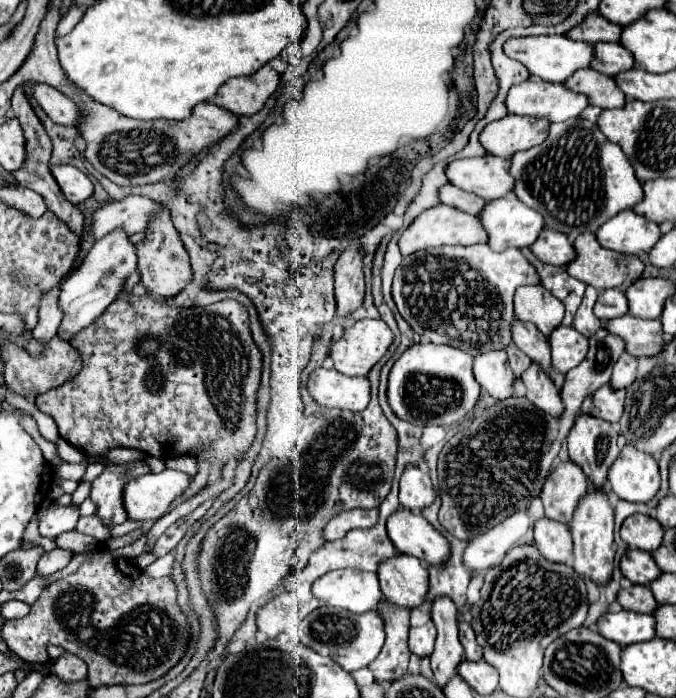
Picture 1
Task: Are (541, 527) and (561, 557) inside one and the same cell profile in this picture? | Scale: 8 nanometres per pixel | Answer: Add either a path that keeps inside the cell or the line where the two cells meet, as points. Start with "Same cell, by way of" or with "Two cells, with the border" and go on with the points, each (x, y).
Same cell, by way of (555, 554)

